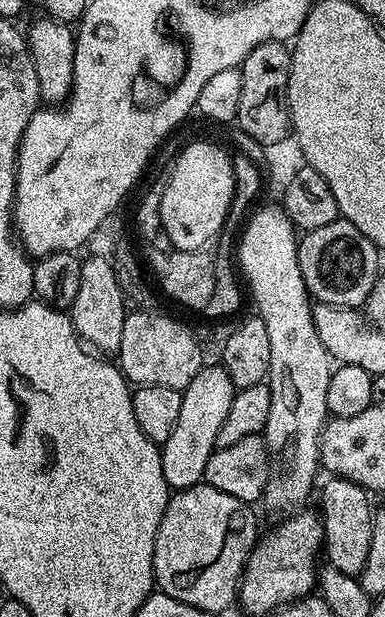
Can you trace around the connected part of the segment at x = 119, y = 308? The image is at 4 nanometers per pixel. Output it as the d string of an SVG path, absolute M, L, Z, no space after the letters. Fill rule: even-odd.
M102 256L85 257L80 270L80 291L76 302L68 310L68 315L78 336L95 353L116 354L120 350L120 338L124 334L124 318L128 311L128 301L122 295L114 265ZM110 352L110 353L106 353Z

